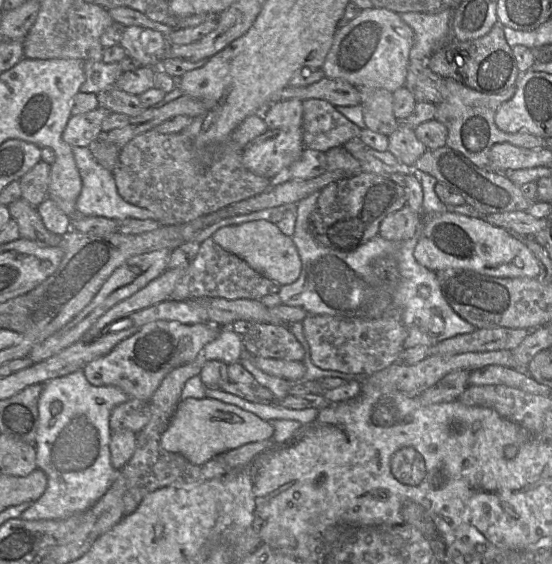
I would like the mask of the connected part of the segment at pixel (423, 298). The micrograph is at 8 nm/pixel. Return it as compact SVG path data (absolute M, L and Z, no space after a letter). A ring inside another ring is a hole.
M314 192L297 203L296 223L292 240L298 250L302 267L298 279L287 285L280 286L278 295L281 303L286 306L301 307L308 314L331 315L347 318L359 318L371 320L380 317L388 308L398 308L402 315L402 321L408 329L408 335L404 341L404 349L418 345L433 346L445 339L457 335L472 333L477 330L472 324L461 318L447 303L444 298L435 272L420 265L414 257L414 249L420 238L421 228L415 235L407 240L392 241L379 235L351 252L340 252L320 245L312 236L309 229L309 216L315 206L319 192ZM378 257L392 258L398 266L400 278L396 287L380 287L384 283L373 273L370 262Z

